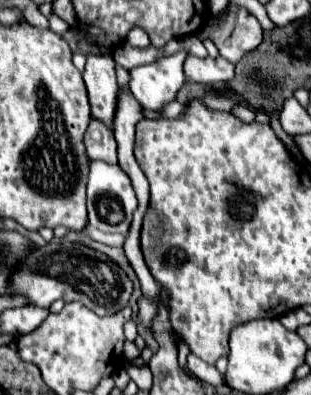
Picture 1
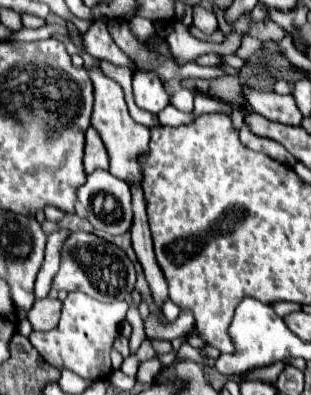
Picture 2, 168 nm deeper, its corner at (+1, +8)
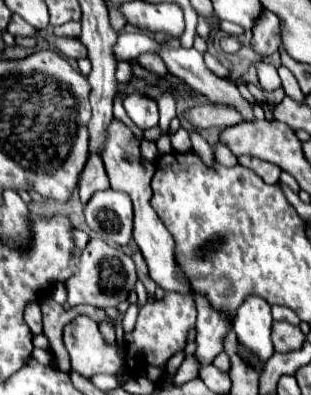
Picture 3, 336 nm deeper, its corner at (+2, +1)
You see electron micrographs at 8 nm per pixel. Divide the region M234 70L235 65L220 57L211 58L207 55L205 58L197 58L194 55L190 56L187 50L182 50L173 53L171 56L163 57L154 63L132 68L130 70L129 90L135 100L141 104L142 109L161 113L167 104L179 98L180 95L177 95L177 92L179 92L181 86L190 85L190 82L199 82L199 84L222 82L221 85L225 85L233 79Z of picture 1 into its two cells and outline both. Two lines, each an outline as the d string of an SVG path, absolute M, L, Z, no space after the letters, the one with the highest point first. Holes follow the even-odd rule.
M182 50L130 70L129 90L142 109L161 113L167 104L179 98L179 88L186 86L183 63L189 56L187 50Z
M189 56L183 63L183 72L186 84L190 82L199 82L199 84L215 84L222 82L221 85L229 83L234 77L235 65L220 57L197 58L197 56Z

